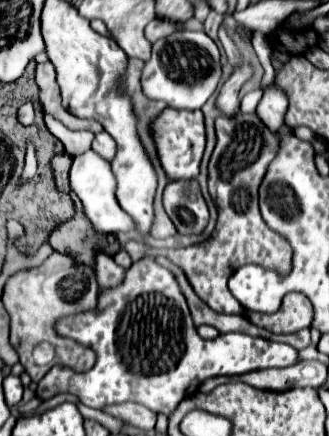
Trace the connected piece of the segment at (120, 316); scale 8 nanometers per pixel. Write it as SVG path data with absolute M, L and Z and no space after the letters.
M154 258L134 262L128 268L122 286L100 290L96 310L64 316L54 328L56 334L92 348L96 352L96 364L88 372L52 366L52 370L38 382L36 396L48 400L60 392L70 392L90 408L138 402L168 416L174 412L178 402L186 398L188 388L190 394L194 394L208 378L296 364L296 350L288 344L236 332L218 334L214 340L202 340L176 278L156 264Z

